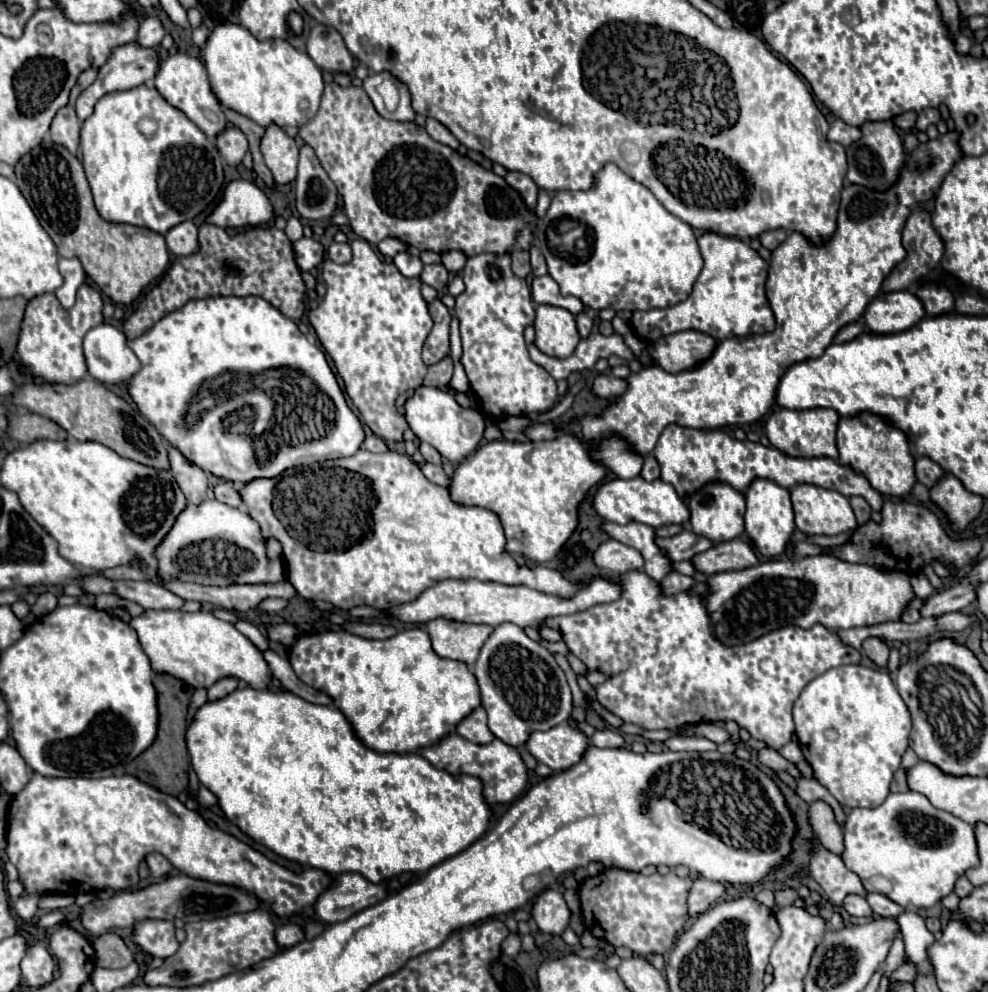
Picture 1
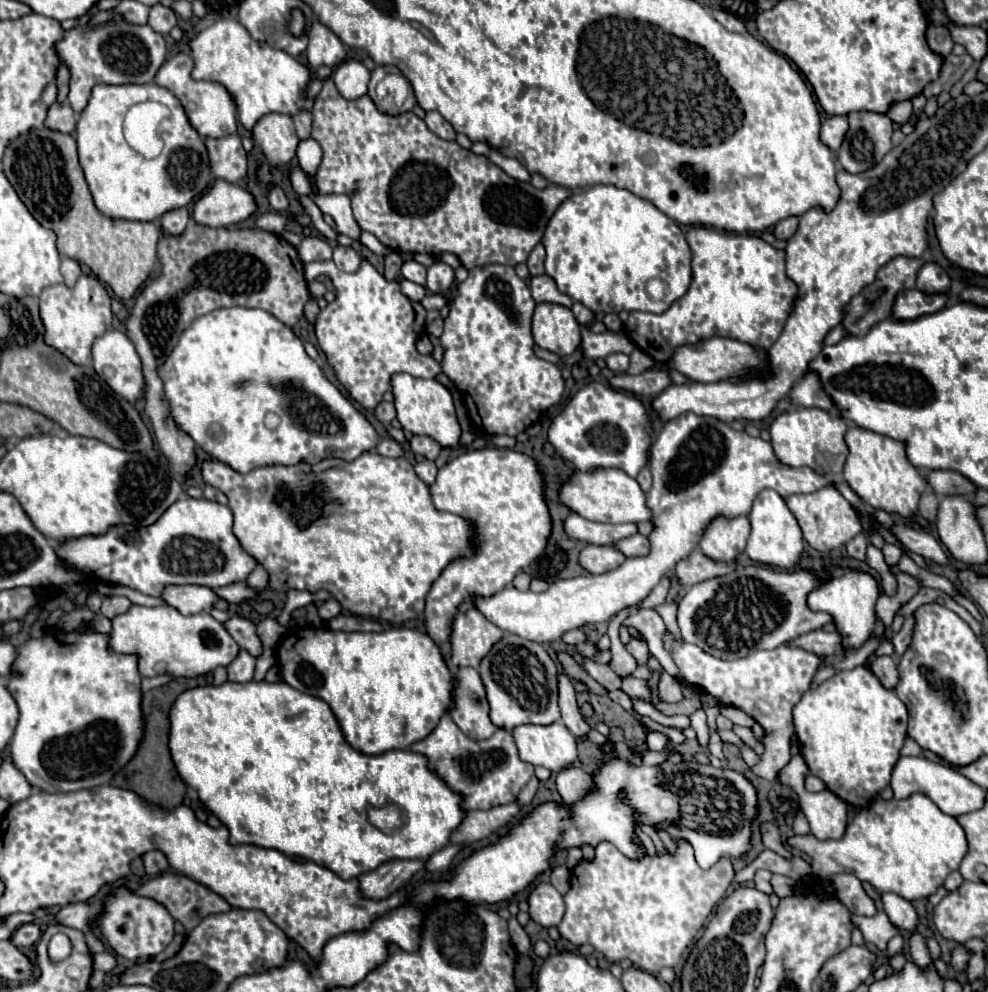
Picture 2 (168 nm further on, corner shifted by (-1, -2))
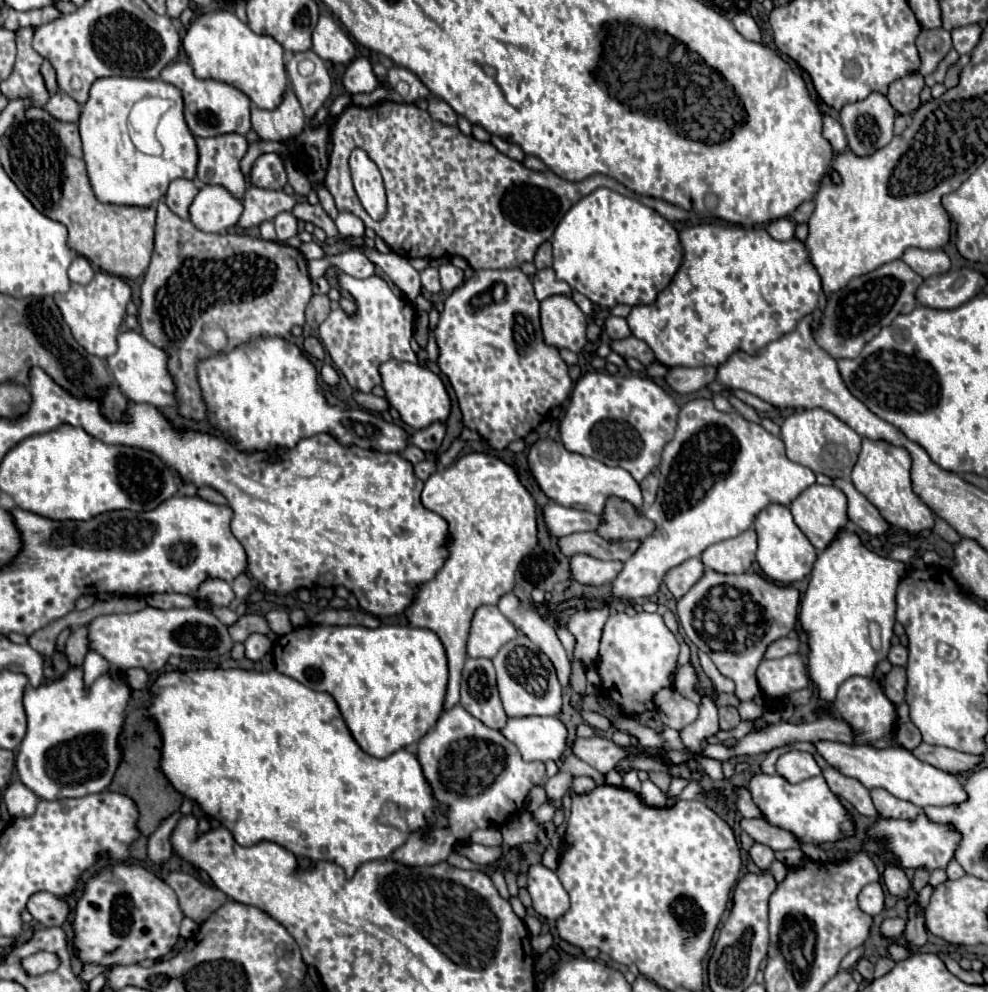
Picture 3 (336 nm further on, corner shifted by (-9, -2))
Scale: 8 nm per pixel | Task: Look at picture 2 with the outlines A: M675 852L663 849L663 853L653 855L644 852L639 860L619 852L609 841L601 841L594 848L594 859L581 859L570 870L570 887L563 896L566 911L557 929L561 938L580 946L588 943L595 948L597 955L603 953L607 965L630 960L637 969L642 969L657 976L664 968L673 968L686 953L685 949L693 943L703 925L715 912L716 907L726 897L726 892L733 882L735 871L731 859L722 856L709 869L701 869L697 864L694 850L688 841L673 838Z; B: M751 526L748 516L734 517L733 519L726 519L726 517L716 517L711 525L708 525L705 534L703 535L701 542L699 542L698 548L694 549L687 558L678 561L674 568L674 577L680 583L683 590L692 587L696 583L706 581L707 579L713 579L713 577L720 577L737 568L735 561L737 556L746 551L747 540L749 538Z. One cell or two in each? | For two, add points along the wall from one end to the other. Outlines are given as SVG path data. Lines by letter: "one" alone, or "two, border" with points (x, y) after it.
A: one
B: two, border (699, 547), (703, 553), (714, 560), (732, 561), (734, 563)

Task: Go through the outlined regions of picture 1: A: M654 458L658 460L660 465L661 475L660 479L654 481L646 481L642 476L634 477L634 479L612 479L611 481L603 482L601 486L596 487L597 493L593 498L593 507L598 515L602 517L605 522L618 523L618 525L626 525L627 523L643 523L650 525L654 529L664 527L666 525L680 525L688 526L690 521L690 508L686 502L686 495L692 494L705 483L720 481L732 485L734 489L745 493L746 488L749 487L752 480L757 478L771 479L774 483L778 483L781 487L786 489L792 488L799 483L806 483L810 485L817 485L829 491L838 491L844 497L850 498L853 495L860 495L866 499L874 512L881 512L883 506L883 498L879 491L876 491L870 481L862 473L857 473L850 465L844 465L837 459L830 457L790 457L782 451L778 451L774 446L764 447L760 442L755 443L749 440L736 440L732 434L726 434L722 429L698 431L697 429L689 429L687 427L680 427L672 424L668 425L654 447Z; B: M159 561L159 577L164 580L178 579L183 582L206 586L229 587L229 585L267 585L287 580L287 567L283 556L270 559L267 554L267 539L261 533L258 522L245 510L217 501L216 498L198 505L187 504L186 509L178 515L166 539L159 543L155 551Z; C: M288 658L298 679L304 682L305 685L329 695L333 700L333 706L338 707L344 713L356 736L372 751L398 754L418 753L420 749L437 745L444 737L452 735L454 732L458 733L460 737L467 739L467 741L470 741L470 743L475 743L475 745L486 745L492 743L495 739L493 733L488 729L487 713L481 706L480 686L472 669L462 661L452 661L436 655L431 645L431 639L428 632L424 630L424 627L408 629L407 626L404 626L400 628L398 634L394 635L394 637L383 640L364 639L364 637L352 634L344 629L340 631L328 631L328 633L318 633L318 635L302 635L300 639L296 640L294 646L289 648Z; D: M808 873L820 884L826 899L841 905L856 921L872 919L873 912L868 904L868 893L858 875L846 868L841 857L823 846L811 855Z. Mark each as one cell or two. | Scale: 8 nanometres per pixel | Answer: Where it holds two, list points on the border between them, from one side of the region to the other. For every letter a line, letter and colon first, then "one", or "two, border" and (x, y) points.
A: two, border (659, 479), (668, 482), (684, 497)
B: one
C: two, border (480, 706), (474, 708), (455, 727), (456, 731)
D: two, border (865, 899), (857, 894), (849, 894), (843, 900), (842, 905)

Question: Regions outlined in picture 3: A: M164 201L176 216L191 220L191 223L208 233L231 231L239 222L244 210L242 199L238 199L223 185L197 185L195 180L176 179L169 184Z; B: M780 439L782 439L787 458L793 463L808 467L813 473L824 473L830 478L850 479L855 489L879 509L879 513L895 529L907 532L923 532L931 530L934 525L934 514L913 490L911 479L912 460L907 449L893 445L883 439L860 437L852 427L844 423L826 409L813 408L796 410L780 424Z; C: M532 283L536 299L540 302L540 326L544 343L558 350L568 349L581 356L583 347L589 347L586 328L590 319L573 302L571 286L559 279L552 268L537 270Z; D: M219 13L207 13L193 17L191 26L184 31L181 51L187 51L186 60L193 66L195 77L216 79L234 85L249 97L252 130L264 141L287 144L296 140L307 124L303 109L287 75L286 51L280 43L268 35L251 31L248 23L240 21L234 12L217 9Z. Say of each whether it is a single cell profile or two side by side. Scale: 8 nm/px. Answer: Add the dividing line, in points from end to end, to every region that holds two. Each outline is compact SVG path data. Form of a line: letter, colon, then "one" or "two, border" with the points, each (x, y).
A: two, border (199, 185), (199, 189), (188, 209), (189, 219)
B: two, border (862, 438), (861, 448), (851, 469), (850, 478)
C: two, border (571, 297), (555, 294), (547, 296), (540, 302)
D: two, border (290, 88), (281, 103), (275, 108), (266, 109), (252, 106)

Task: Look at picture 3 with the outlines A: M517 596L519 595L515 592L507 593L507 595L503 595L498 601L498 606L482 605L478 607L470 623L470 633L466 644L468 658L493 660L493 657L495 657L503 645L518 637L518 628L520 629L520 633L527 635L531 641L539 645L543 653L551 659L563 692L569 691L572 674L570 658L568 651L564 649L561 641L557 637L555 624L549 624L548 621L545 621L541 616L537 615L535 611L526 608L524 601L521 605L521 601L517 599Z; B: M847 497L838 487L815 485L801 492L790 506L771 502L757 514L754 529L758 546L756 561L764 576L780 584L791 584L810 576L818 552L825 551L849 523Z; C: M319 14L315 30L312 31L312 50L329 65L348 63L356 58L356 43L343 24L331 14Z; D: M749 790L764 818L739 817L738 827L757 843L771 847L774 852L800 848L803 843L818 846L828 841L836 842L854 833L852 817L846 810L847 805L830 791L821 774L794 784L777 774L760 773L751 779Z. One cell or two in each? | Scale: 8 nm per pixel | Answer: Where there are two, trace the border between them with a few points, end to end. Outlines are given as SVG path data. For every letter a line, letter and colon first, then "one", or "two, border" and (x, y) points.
A: two, border (498, 606), (507, 617), (516, 628)
B: two, border (789, 506), (788, 509), (792, 514), (794, 522), (818, 551)
C: one
D: two, border (763, 818), (776, 826), (790, 830), (802, 843)

